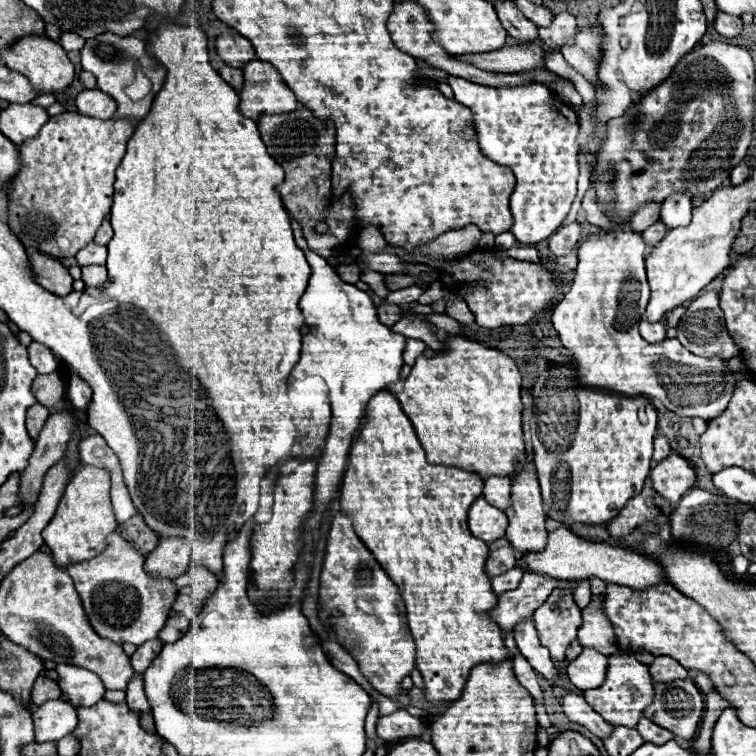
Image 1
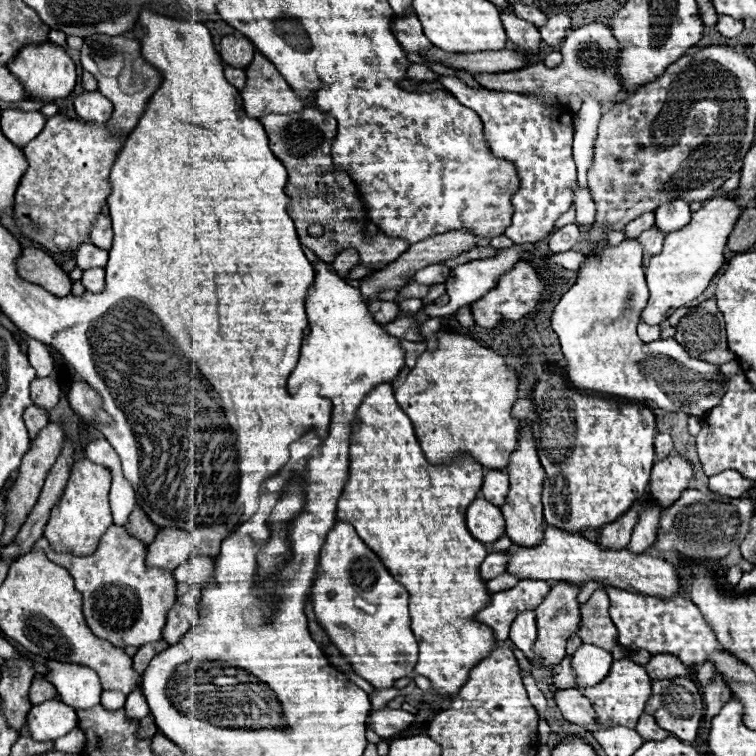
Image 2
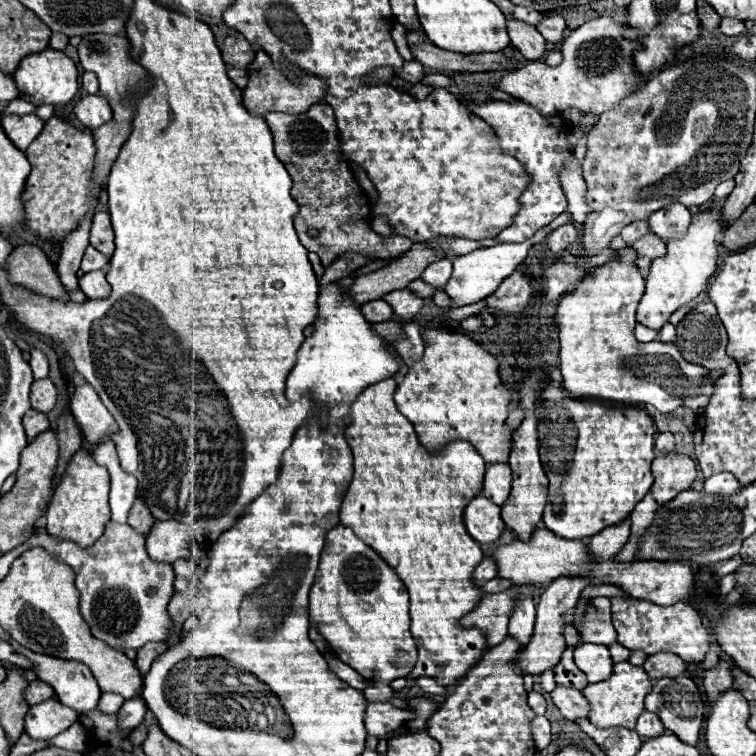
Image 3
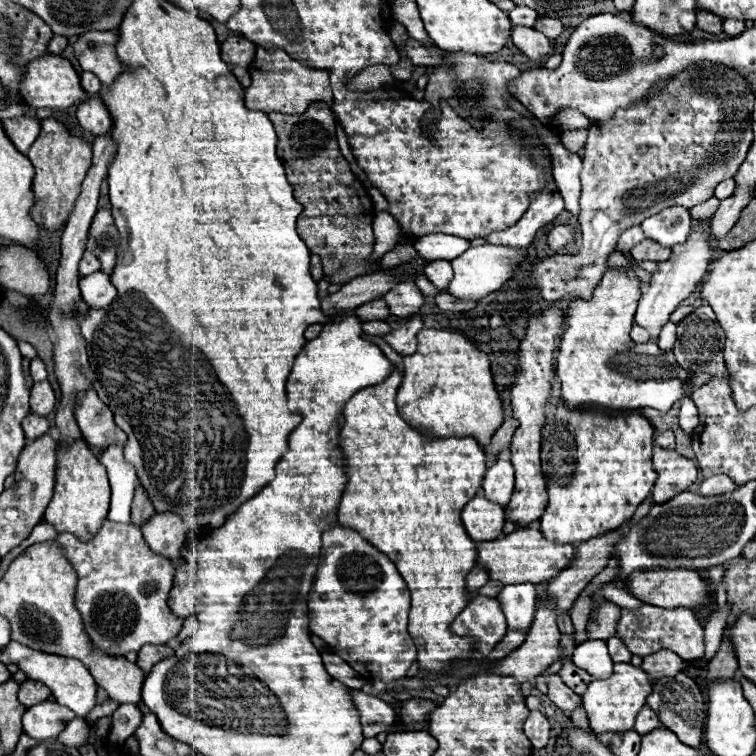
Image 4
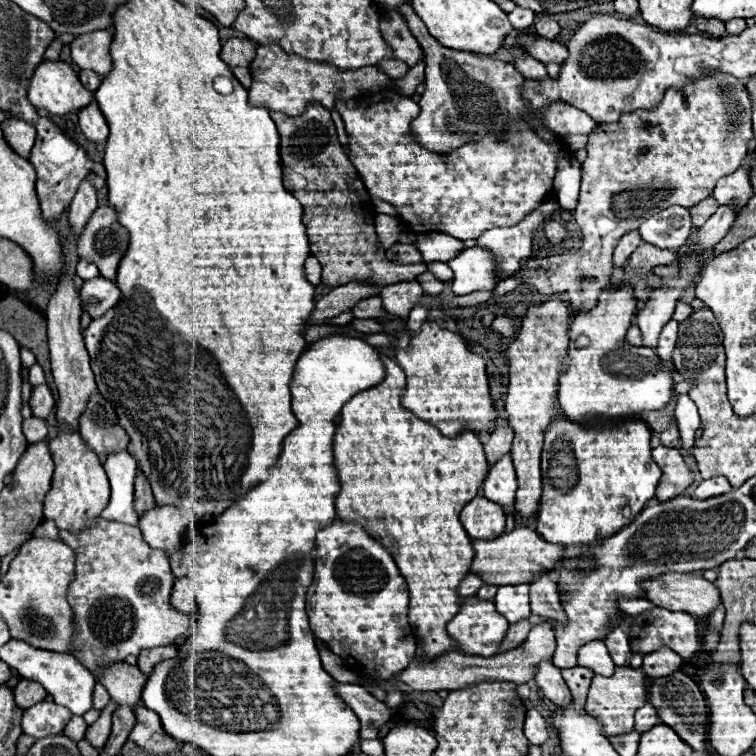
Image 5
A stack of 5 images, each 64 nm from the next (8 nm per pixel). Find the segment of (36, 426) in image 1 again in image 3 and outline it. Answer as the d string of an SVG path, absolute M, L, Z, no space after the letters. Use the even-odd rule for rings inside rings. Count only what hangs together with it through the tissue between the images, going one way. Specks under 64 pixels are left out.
M28 410L22 422L24 422L24 430L26 430L28 440L34 440L38 434L42 434L50 428L50 422L48 422L46 414L36 412L36 410Z

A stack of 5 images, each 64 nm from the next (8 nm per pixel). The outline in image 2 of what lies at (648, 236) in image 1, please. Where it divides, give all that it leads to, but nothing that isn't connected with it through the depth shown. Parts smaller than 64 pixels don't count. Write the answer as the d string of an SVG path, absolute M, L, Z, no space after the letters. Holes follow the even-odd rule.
M650 228L650 230L646 230L646 232L642 232L642 234L638 236L638 242L642 244L646 256L654 256L654 254L662 252L664 234L662 234L660 230L656 230L656 228Z

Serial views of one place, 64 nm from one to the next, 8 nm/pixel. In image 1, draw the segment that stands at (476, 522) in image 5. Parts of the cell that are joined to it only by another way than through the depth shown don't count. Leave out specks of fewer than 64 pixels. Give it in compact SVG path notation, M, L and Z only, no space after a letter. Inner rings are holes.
M482 496L470 506L468 510L468 526L472 534L484 542L494 542L498 538L504 538L508 518L502 510L490 506Z

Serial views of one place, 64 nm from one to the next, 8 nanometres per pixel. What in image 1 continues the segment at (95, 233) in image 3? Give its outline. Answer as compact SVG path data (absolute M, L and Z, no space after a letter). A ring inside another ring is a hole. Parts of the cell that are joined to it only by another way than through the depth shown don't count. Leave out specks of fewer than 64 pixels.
M104 220L104 222L102 222L102 226L100 226L100 228L98 228L98 232L96 232L94 242L98 242L98 244L106 246L110 240L112 240L112 226L110 226L110 222L108 222L108 220Z

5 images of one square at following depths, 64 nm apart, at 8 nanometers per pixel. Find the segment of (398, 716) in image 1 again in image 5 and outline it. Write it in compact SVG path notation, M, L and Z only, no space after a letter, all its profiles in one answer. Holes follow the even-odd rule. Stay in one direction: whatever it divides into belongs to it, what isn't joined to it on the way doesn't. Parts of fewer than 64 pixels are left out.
M334 682L336 694L356 712L360 718L360 724L364 730L360 730L360 738L364 740L376 740L378 728L390 720L390 708L386 708L380 700L370 696L364 686L358 684L344 684Z

